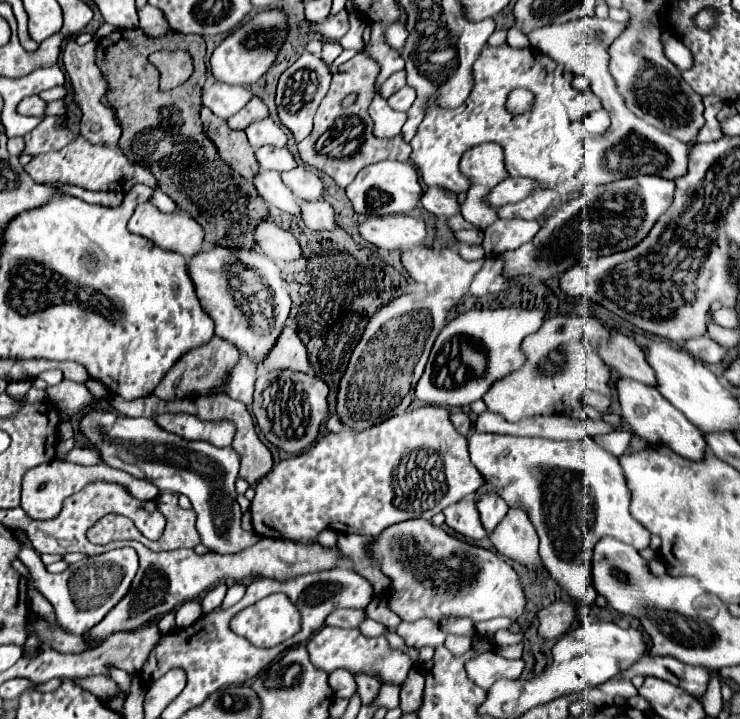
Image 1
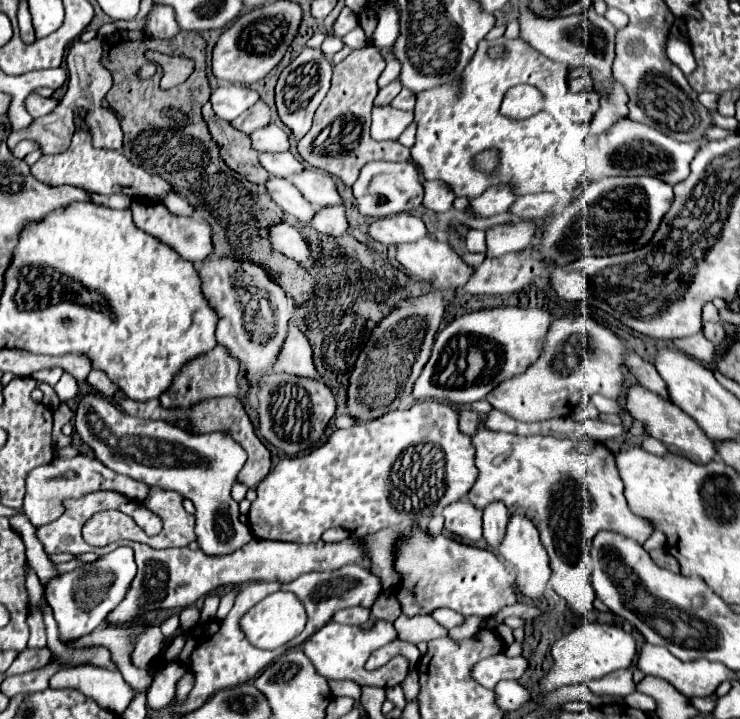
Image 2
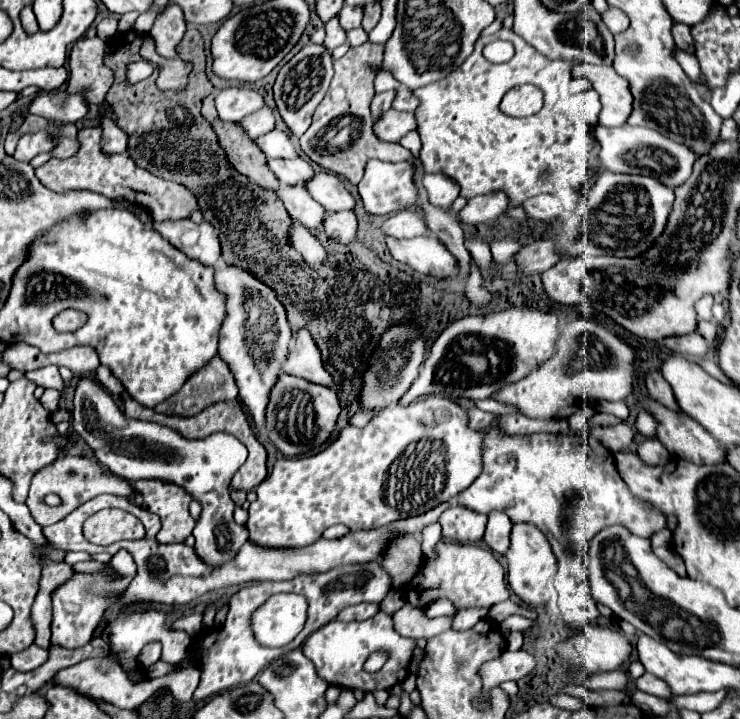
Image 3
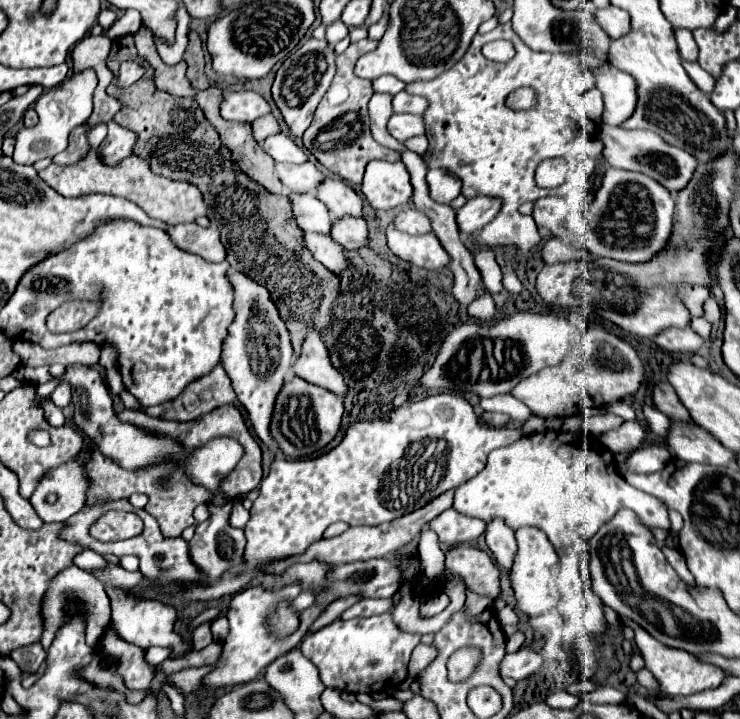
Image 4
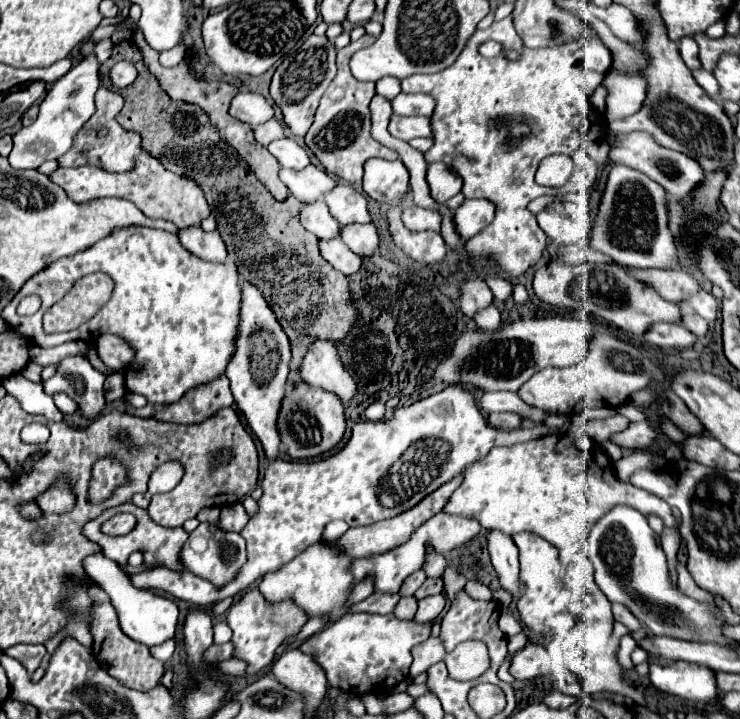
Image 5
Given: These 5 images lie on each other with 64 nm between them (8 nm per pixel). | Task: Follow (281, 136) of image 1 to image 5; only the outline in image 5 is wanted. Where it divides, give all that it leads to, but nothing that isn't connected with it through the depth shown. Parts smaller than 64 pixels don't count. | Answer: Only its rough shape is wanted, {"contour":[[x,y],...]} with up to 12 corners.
{"contour":[[292,138],[274,140],[268,150],[284,168],[302,170],[310,158]]}

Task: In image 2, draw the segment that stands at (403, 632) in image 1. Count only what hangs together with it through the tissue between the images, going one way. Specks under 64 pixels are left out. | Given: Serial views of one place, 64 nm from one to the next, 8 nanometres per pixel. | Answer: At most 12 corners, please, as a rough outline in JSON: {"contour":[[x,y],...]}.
{"contour":[[404,616],[394,620],[404,642],[430,642],[448,630],[432,616]]}

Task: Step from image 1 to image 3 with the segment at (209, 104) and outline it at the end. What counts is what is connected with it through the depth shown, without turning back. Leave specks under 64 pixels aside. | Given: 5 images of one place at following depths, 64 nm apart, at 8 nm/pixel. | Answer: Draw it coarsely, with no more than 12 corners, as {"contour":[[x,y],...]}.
{"contour":[[248,88],[216,92],[220,120],[240,122],[264,106]]}

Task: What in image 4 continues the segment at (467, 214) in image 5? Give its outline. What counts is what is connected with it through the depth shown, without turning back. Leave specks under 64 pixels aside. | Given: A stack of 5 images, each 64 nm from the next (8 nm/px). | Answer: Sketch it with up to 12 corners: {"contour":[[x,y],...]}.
{"contour":[[470,198],[458,212],[458,228],[476,234],[500,210],[496,198]]}

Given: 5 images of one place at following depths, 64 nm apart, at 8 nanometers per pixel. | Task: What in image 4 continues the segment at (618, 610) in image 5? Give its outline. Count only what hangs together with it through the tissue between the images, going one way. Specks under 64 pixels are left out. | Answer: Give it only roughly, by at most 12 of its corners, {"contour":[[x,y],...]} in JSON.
{"contour":[[630,618],[660,692],[690,696],[720,686],[724,672],[664,648]]}

